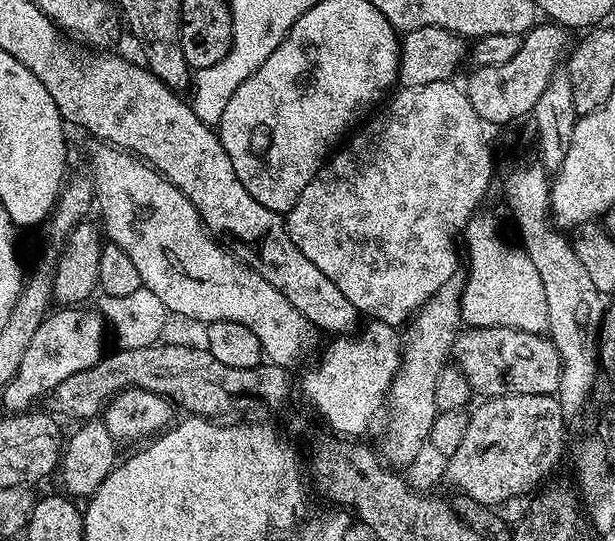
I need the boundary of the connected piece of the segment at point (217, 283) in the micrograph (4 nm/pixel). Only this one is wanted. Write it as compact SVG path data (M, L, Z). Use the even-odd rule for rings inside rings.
M100 143L95 146L97 149L92 153L92 170L90 176L94 186L94 205L104 216L102 220L102 233L111 244L122 247L122 251L126 251L126 255L135 263L138 275L140 276L140 284L143 288L149 289L158 295L162 303L165 305L167 312L174 315L177 313L180 317L185 317L188 321L201 321L207 323L209 321L233 321L234 323L242 323L242 327L250 327L250 331L254 331L254 335L258 335L258 343L262 343L262 351L265 358L271 364L283 365L285 367L293 367L312 349L312 344L318 338L318 330L306 319L306 315L302 315L302 311L298 311L298 307L294 307L294 303L290 303L290 299L286 299L286 295L282 295L282 291L278 291L278 287L274 287L271 283L266 283L266 279L262 279L262 275L258 275L258 271L251 269L245 261L240 261L225 249L205 227L204 221L198 215L198 211L194 207L194 203L190 203L190 199L186 199L186 195L182 195L182 191L178 191L178 187L174 187L174 183L170 183L170 179L166 179L158 170L152 168L146 161L140 160L134 153L127 153L124 149L117 149L107 143Z

